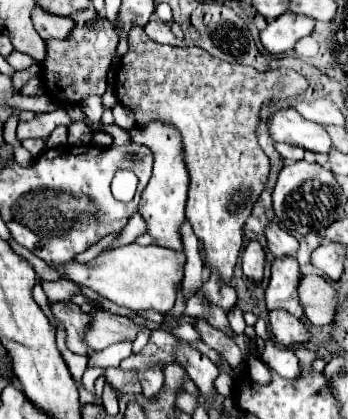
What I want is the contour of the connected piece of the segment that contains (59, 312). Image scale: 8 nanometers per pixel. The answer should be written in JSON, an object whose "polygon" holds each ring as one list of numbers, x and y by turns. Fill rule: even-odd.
{"polygon":[[72,301,50,303,52,315,66,327,66,347,78,355,88,355,90,347,84,343,86,331,92,321,92,313,82,313]]}

